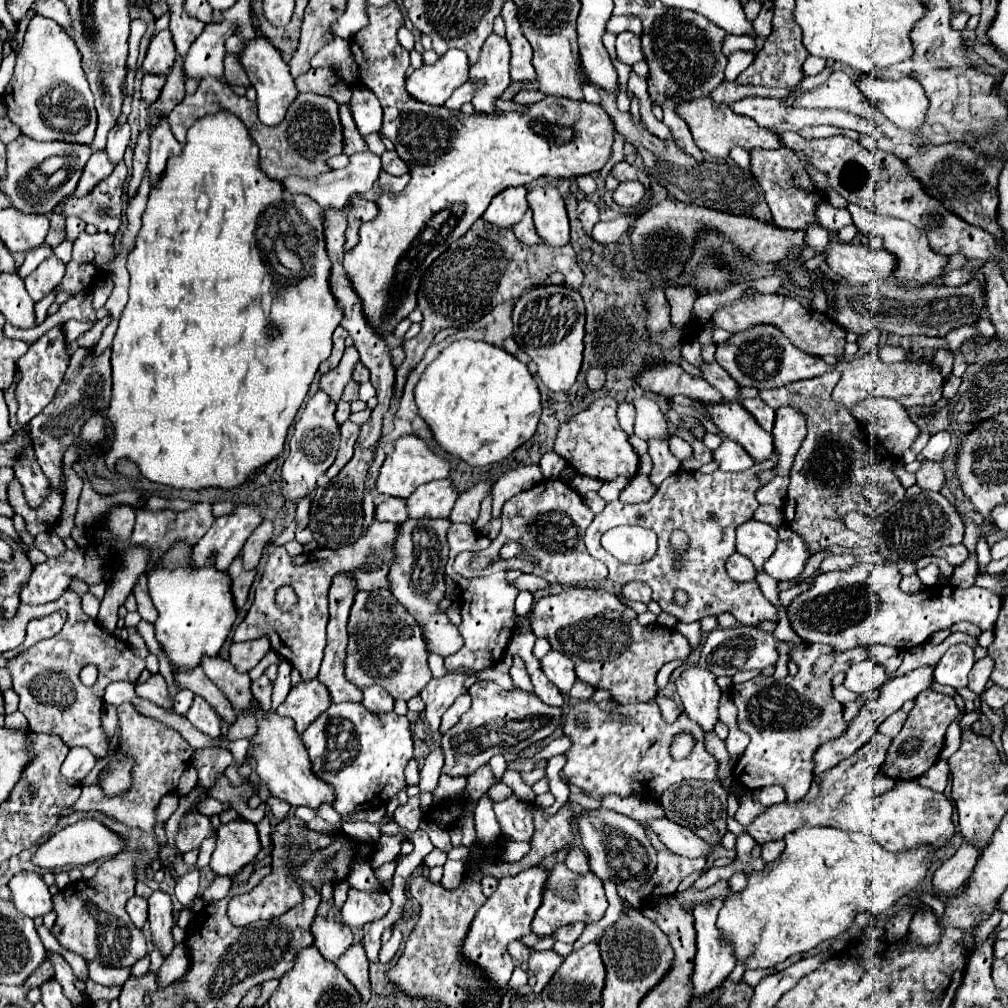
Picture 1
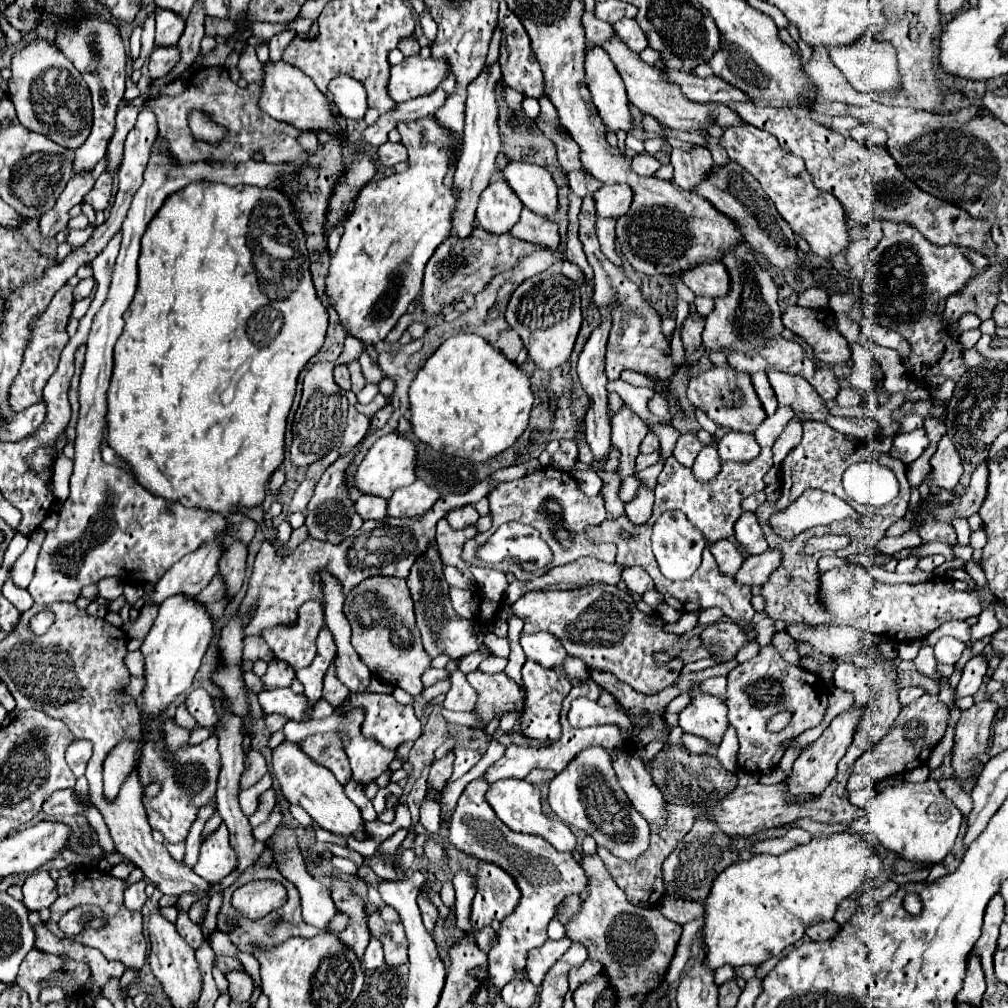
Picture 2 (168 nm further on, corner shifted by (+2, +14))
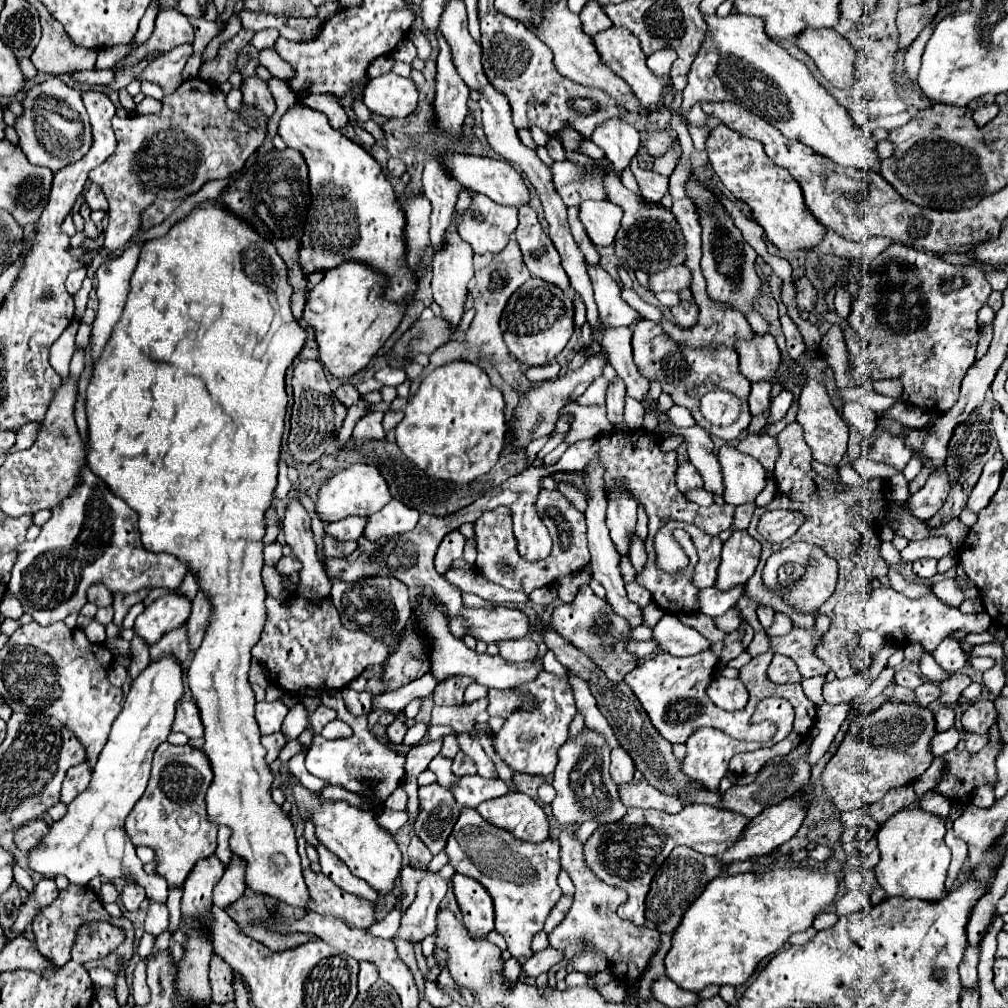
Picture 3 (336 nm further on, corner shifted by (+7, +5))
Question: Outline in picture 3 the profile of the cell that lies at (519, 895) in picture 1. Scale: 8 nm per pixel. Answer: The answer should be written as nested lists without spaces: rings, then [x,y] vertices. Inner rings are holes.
[[[455,873],[453,891],[463,913],[463,923],[471,937],[485,937],[495,929],[493,899],[481,883],[467,875]]]

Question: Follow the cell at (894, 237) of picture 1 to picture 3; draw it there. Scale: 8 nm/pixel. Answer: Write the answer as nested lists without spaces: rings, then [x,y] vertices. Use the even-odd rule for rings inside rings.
[[[893,243],[889,245],[879,257],[875,257],[871,261],[871,279],[873,283],[867,285],[869,289],[869,295],[871,295],[871,305],[863,305],[863,299],[855,299],[853,307],[851,307],[851,315],[849,315],[849,323],[851,323],[851,329],[849,333],[845,335],[845,343],[847,343],[847,349],[849,349],[849,363],[851,363],[851,369],[853,369],[853,375],[859,383],[873,383],[877,379],[899,379],[903,383],[903,395],[901,399],[907,403],[907,405],[913,405],[913,407],[923,407],[923,409],[931,409],[931,411],[949,411],[955,401],[959,399],[959,389],[961,389],[961,381],[963,377],[967,375],[967,369],[973,365],[975,361],[975,347],[977,347],[979,340],[979,327],[977,327],[977,311],[987,303],[987,297],[991,293],[991,285],[987,283],[985,275],[975,269],[975,267],[963,267],[963,265],[951,265],[947,261],[943,261],[941,257],[933,255],[933,253],[925,253],[925,251],[915,251],[913,247],[907,247],[907,245],[901,245],[901,243]],[[955,275],[963,275],[965,279],[965,285],[959,287],[959,289],[953,289],[953,291],[943,291],[945,283],[949,279],[953,279]]]

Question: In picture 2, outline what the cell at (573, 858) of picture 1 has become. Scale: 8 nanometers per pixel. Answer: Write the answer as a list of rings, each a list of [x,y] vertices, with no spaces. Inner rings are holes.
[[[502,780],[502,782],[494,782],[488,792],[486,792],[486,800],[488,804],[494,808],[496,816],[514,832],[526,832],[526,834],[534,834],[540,836],[544,840],[548,840],[556,850],[560,852],[570,852],[576,848],[576,838],[570,832],[570,828],[560,822],[560,820],[552,820],[548,816],[544,816],[542,812],[542,802],[540,802],[540,790],[538,786],[528,784],[526,780]]]

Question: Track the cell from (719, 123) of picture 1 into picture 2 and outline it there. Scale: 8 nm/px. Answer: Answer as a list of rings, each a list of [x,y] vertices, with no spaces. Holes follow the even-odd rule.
[[[614,34],[610,40],[606,40],[602,44],[602,48],[608,52],[610,60],[614,62],[626,94],[628,94],[628,102],[632,102],[642,114],[648,114],[652,118],[656,118],[658,122],[662,122],[668,128],[676,128],[676,130],[688,130],[688,132],[696,132],[700,128],[706,126],[706,122],[710,118],[714,118],[722,128],[730,128],[730,126],[740,126],[742,120],[738,118],[736,112],[732,112],[728,106],[724,104],[696,104],[692,100],[688,100],[678,86],[672,86],[670,82],[666,82],[662,78],[662,72],[654,66],[648,66],[640,60],[640,56],[632,50],[628,50],[628,46],[624,46],[624,42]]]

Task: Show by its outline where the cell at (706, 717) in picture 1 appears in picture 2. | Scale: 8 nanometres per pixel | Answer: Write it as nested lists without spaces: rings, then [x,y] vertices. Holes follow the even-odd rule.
[[[698,686],[692,688],[692,694],[692,702],[680,712],[680,728],[720,746],[720,718],[726,718],[726,704],[716,696],[702,694]]]

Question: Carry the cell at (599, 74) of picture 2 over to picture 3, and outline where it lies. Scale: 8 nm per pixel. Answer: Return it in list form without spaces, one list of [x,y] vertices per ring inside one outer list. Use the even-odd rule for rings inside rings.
[[[619,117],[599,123],[591,135],[591,141],[605,151],[617,173],[621,173],[631,163],[631,157],[641,145],[637,129]]]

